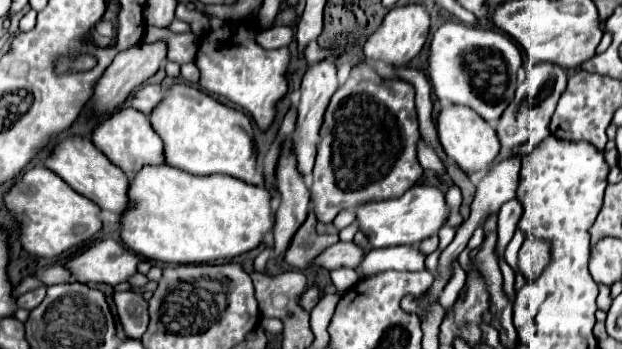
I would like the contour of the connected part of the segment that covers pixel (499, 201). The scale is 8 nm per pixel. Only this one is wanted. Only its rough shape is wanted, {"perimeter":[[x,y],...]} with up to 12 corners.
{"perimeter":[[520,155],[498,159],[480,179],[470,217],[440,255],[430,297],[448,283],[450,263],[476,227],[516,197]]}

